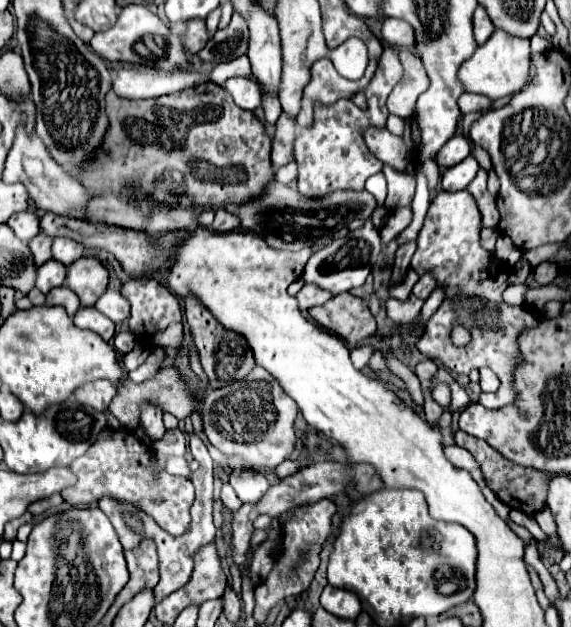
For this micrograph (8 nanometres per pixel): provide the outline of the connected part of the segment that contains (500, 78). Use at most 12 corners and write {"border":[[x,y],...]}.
{"border":[[495,29],[459,69],[491,99],[529,81],[529,39]]}

